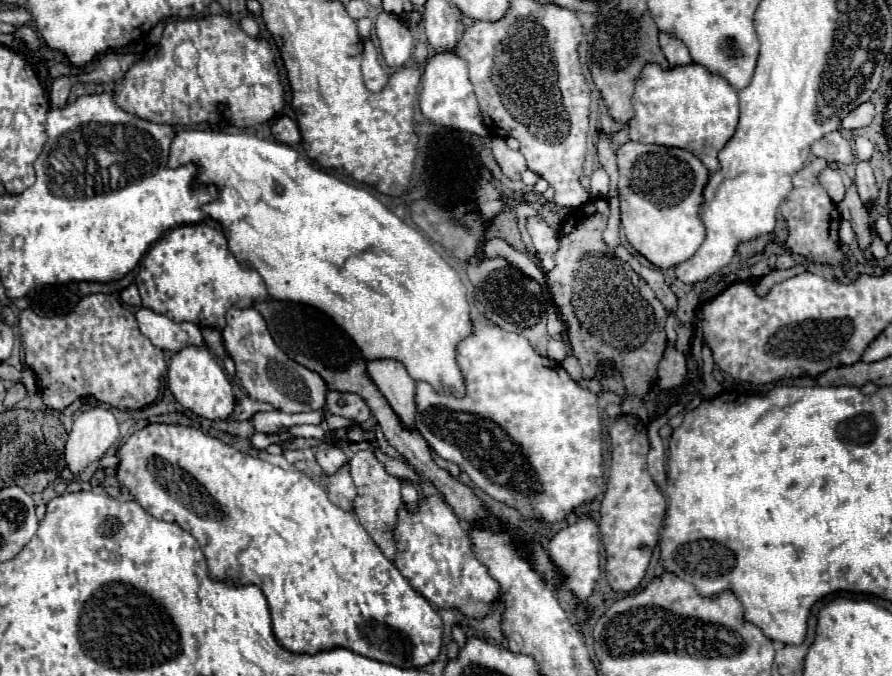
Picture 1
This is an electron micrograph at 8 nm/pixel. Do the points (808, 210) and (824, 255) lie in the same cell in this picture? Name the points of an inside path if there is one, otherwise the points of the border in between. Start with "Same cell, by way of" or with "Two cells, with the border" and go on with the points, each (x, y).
Same cell, by way of (815, 235)

